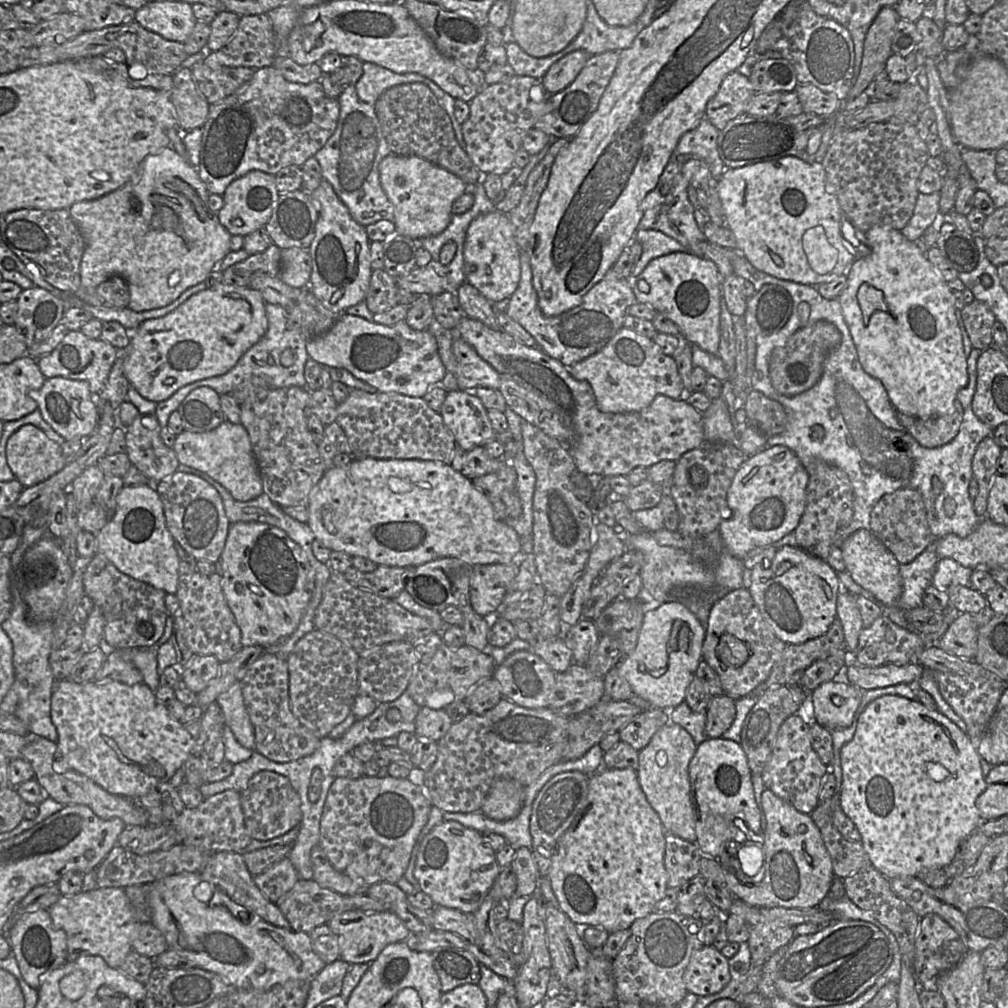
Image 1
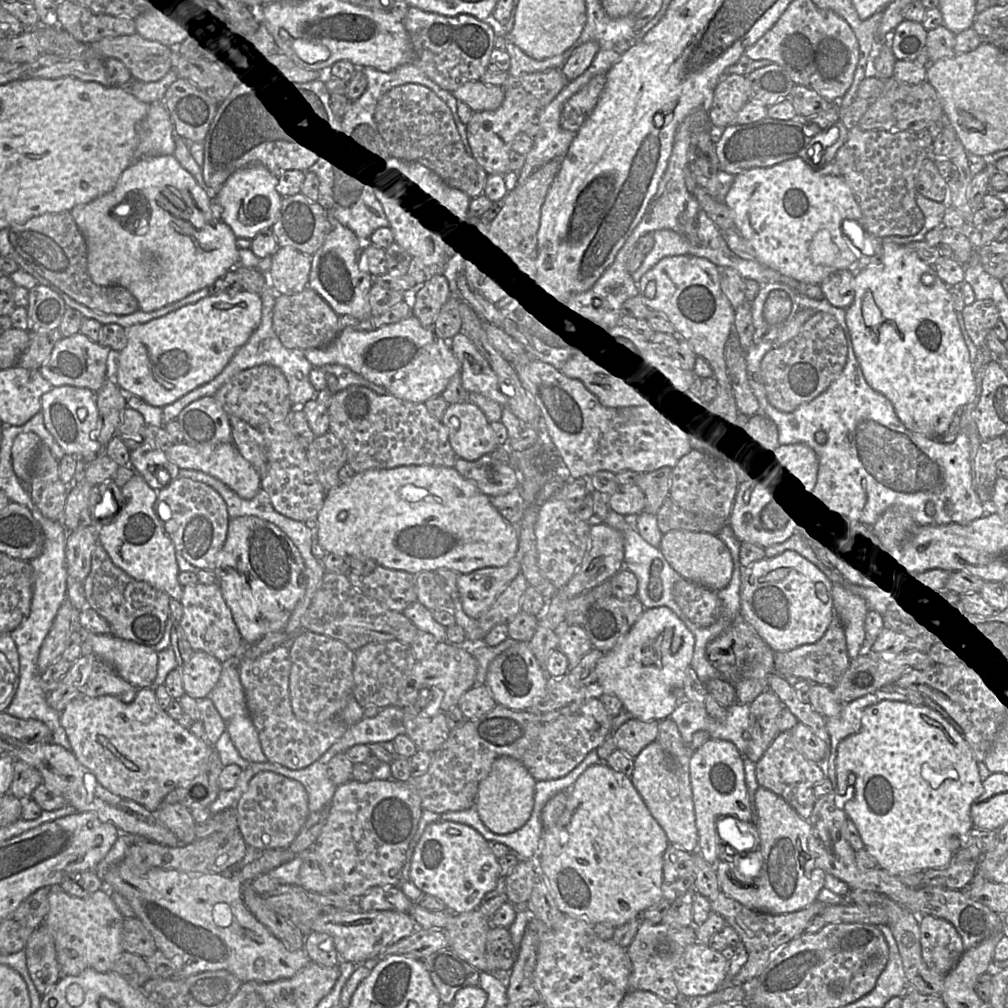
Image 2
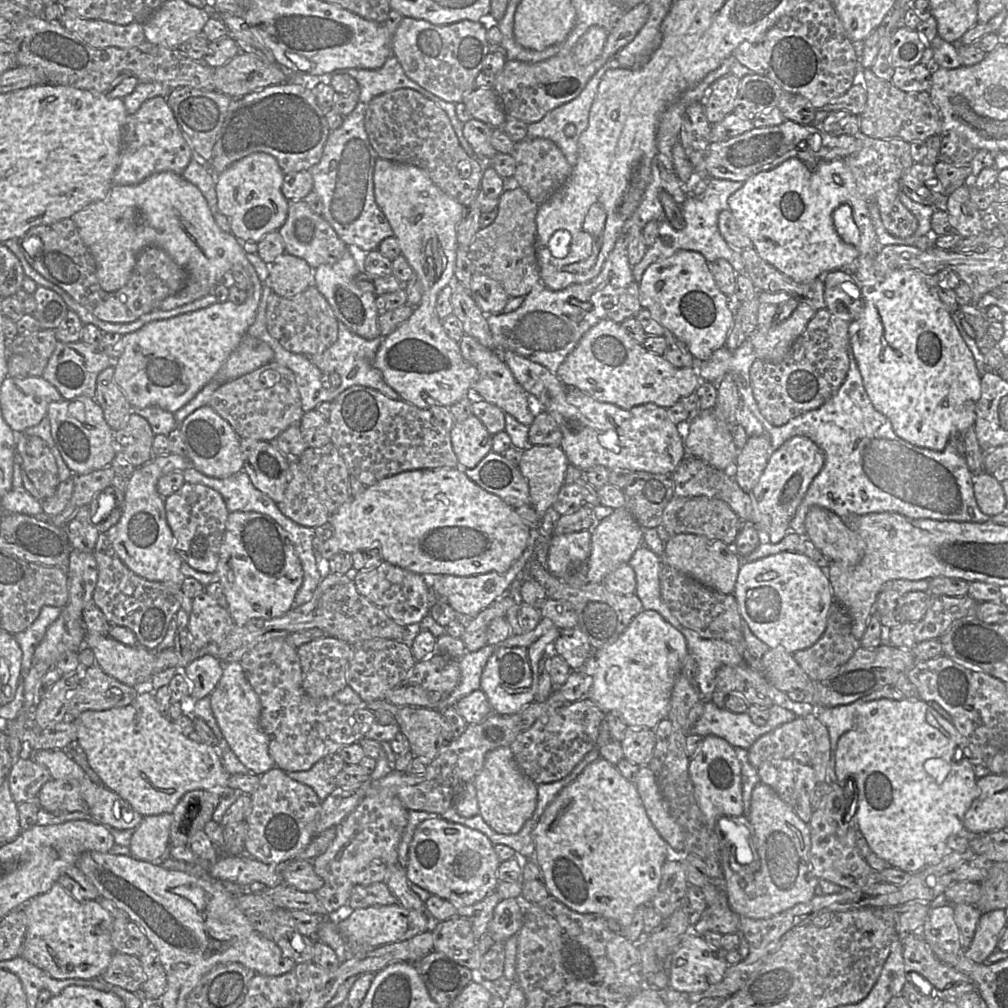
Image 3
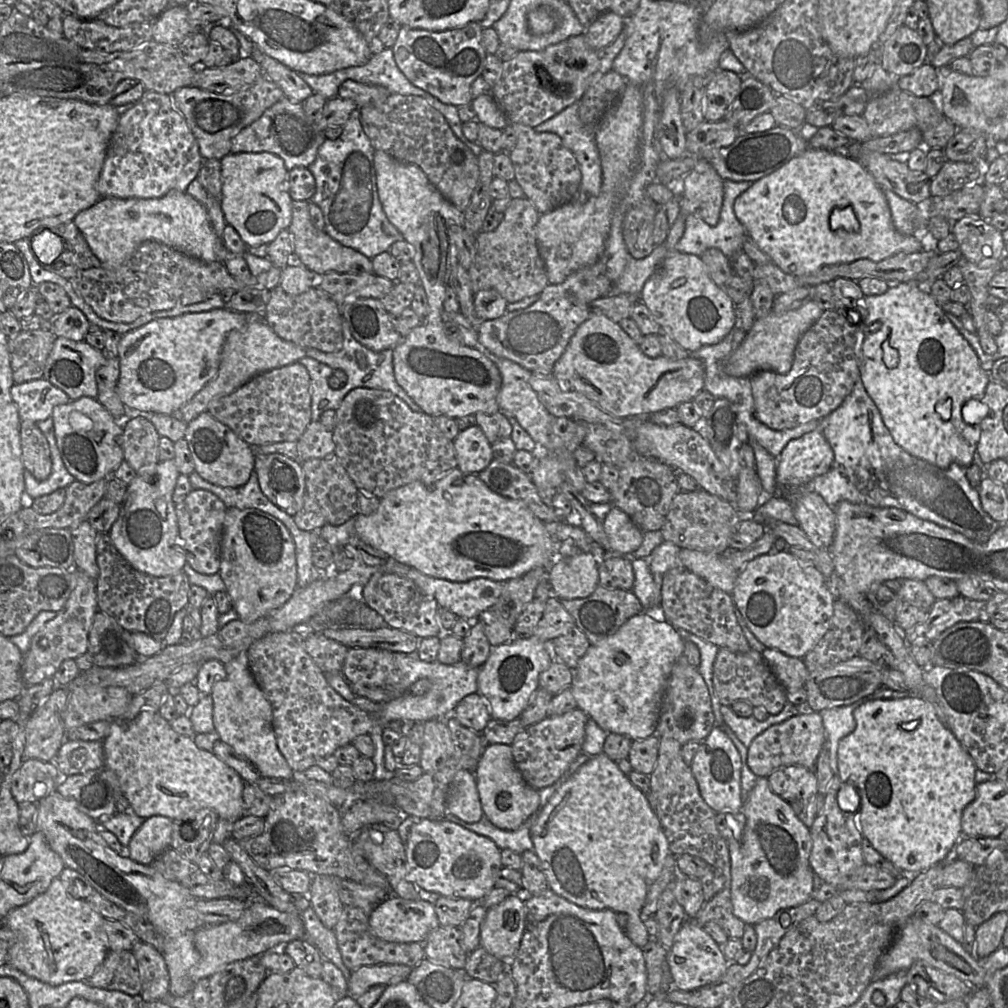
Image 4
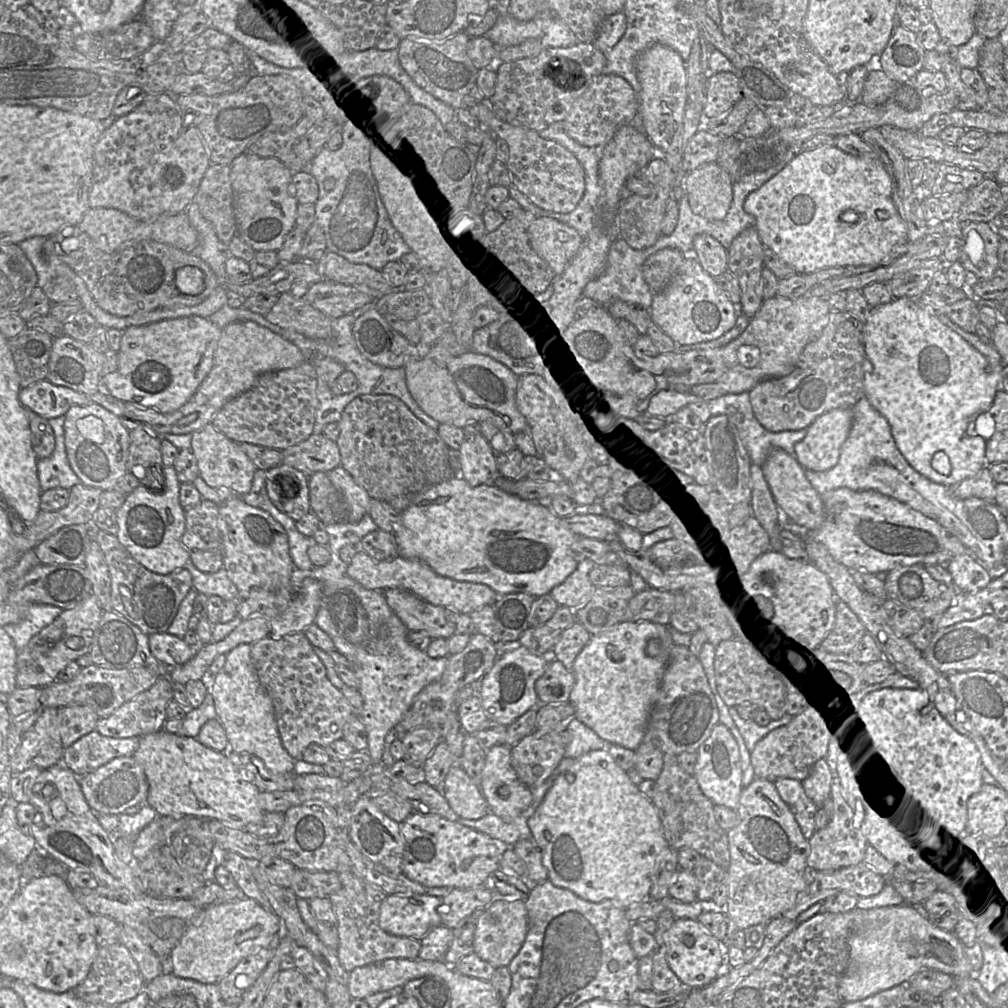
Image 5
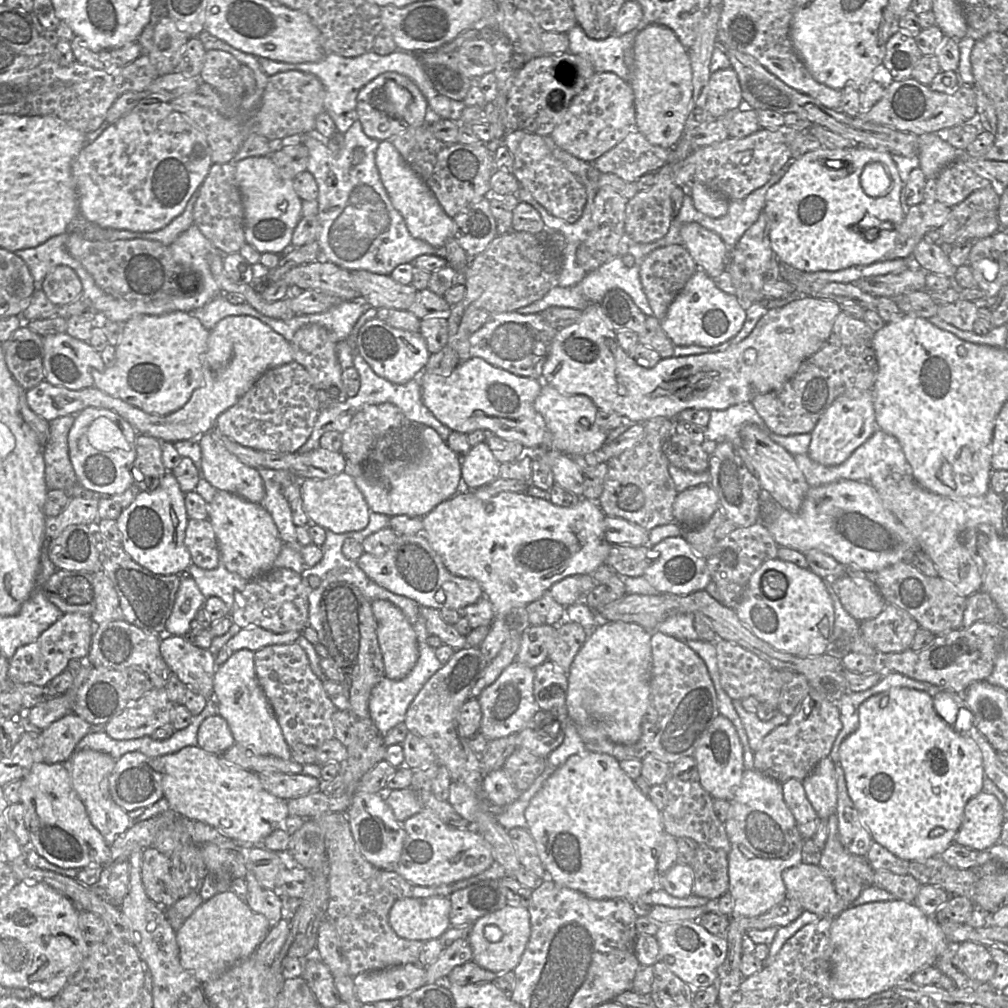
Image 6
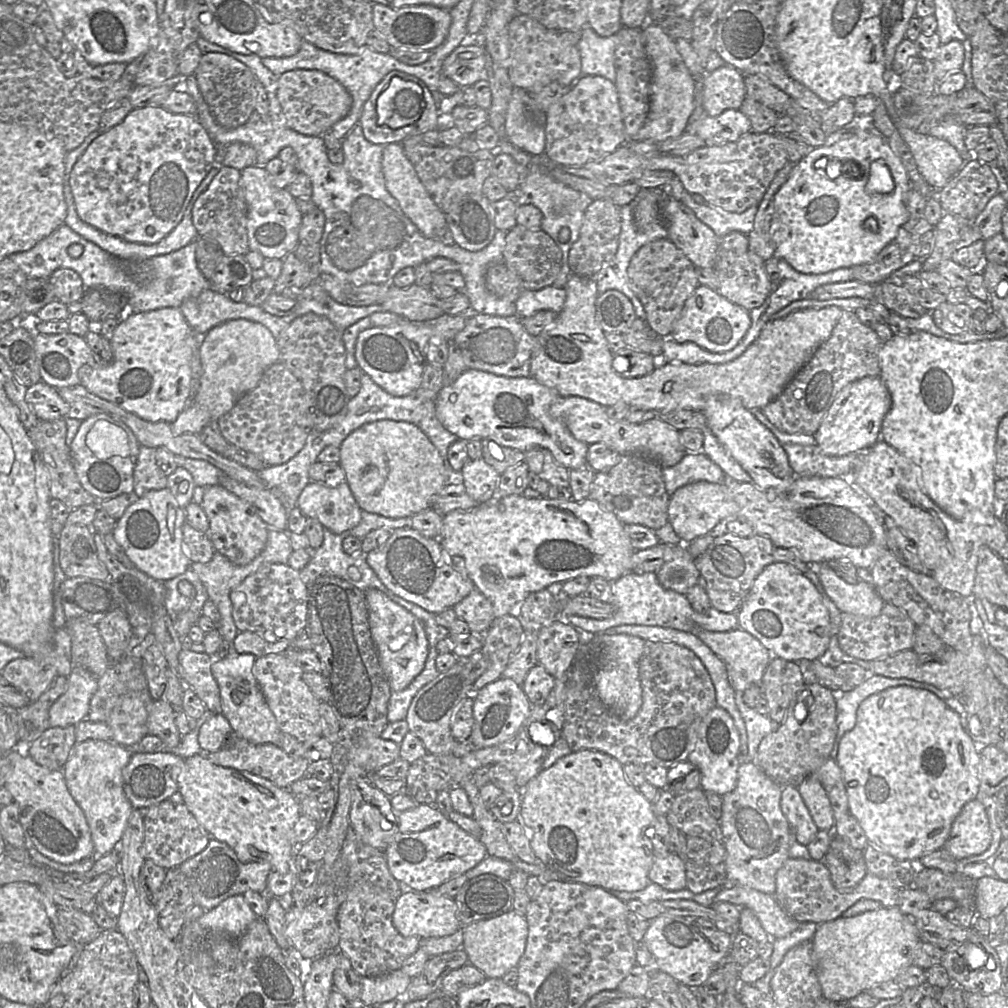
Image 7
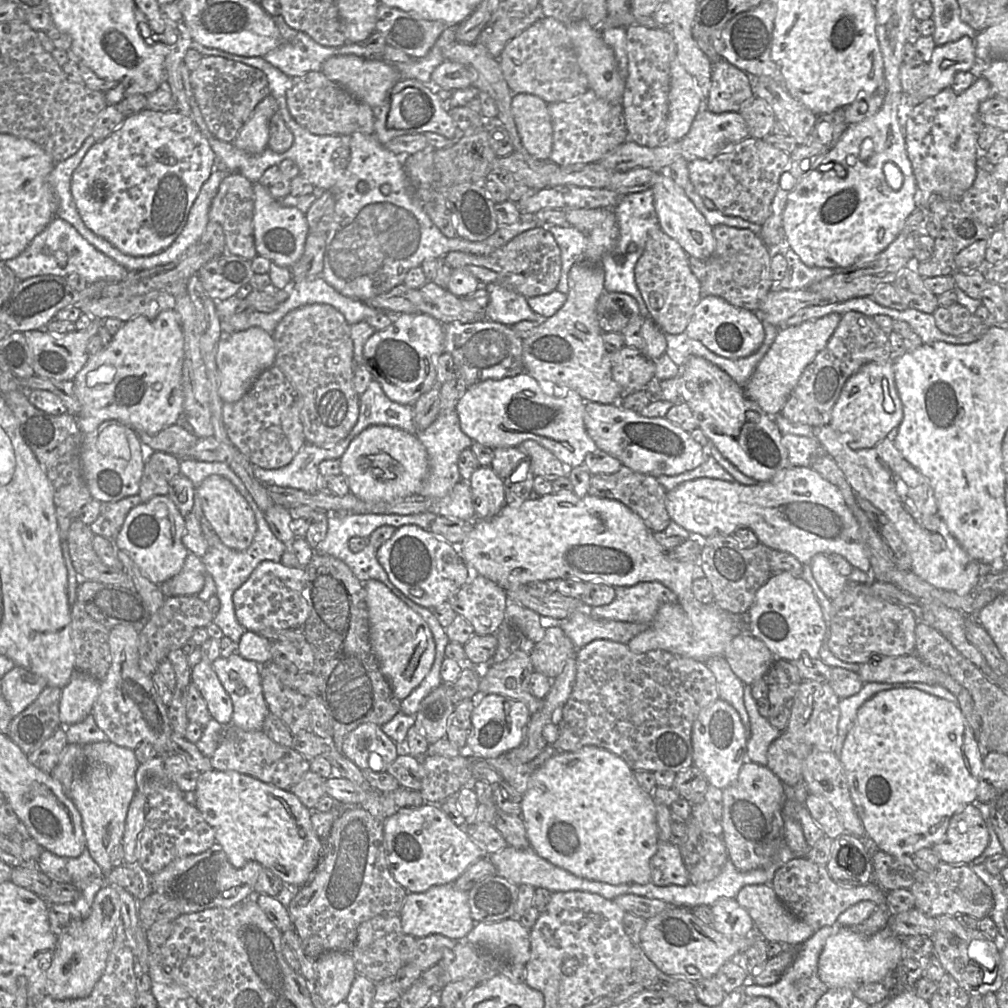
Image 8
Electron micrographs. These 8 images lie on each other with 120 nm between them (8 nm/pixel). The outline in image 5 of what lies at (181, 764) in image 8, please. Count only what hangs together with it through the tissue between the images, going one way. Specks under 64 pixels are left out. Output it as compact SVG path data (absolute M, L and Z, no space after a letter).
M133 756L114 758L94 771L79 777L79 784L88 805L96 814L121 814L130 806L145 803L149 791L144 769Z

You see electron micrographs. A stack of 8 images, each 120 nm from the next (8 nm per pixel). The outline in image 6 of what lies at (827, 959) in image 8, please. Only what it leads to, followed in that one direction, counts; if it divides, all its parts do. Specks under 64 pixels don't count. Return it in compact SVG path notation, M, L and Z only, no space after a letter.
M904 900L870 902L848 907L830 926L832 944L830 991L835 1000L866 999L910 980L917 971L935 966L938 958L951 947L939 923L926 915L915 903Z

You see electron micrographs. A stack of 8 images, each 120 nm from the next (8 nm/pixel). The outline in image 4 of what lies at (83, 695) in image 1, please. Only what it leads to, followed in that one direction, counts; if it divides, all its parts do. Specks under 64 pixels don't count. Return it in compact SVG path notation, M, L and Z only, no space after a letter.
M143 711L128 723L112 721L109 734L102 742L104 766L117 775L121 792L140 817L161 815L175 820L187 812L204 808L214 810L220 818L232 823L244 816L243 790L246 783L241 776L212 751L199 748L193 738L177 733L159 711Z

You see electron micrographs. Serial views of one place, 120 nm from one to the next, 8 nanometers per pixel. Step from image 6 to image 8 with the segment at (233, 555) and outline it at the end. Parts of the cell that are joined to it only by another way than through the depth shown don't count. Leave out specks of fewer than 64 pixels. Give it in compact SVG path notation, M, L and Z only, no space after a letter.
M210 475L202 481L197 490L204 516L221 542L233 550L247 549L257 530L256 518L250 505L233 483L223 476Z

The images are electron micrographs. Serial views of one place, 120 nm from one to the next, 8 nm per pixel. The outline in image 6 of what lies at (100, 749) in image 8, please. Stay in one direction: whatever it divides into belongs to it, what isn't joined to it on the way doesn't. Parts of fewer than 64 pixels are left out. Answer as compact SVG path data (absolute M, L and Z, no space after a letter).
M91 749L75 751L67 762L73 788L85 805L93 826L101 833L110 847L117 836L125 832L131 825L131 819L112 799L109 791L109 777L116 760L107 753Z

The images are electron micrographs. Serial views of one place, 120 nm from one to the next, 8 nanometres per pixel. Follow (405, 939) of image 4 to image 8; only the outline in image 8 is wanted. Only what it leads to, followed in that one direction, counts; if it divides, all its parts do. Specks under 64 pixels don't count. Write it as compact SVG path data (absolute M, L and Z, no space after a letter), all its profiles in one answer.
M446 884L431 887L423 893L408 893L399 913L403 933L415 940L440 935L454 941L465 941L475 925L468 892L457 889L454 884Z

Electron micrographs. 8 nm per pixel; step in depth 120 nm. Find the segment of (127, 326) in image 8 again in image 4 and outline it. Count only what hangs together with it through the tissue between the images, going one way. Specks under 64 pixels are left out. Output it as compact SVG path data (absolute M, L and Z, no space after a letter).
M217 308L205 312L184 313L176 317L157 318L122 335L118 351L120 374L117 388L123 404L129 410L140 412L170 415L176 413L215 377L228 333L247 322L246 313Z

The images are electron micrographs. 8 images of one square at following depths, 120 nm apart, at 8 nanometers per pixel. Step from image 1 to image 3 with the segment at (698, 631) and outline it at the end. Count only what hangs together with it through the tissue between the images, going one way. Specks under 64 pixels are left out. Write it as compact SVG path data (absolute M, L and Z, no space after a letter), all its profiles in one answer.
M642 610L626 630L612 644L595 650L581 669L591 678L587 697L603 712L617 713L627 727L654 730L658 723L668 718L674 684L682 673L684 661L689 654L685 636L655 610Z

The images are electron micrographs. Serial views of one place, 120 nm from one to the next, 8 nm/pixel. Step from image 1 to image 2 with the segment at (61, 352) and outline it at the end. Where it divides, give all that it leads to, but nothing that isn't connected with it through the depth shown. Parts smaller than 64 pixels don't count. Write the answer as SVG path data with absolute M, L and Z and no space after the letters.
M78 332L70 337L63 337L55 344L49 359L39 372L53 387L69 385L98 392L107 379L107 359L111 350Z

